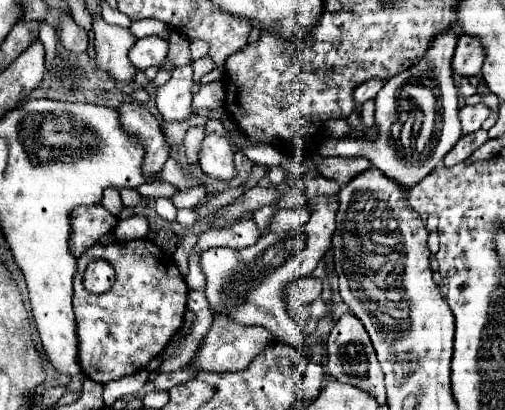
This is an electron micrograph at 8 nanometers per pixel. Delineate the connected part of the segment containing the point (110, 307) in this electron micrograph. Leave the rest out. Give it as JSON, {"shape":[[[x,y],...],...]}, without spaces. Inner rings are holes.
{"shape":[[[136,239],[114,241],[110,245],[94,243],[90,249],[86,249],[78,259],[74,273],[74,315],[78,325],[82,369],[86,377],[104,385],[142,371],[154,357],[162,353],[162,349],[182,327],[186,299],[188,287],[172,255],[158,249],[152,241]],[[96,257],[108,259],[116,271],[112,289],[102,295],[94,295],[82,285],[84,269]]]}

